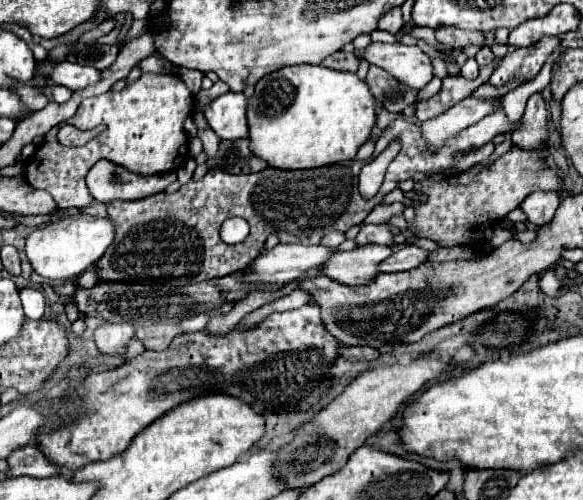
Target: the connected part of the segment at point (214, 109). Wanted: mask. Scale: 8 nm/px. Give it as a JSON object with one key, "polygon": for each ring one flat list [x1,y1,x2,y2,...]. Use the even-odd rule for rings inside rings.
{"polygon":[[225,93,217,97,207,109,205,117,211,129,219,135,219,139,235,141,249,135,247,125,247,99,243,93]]}

